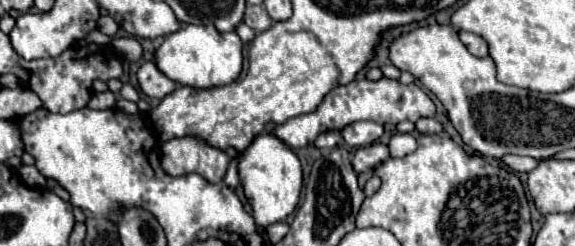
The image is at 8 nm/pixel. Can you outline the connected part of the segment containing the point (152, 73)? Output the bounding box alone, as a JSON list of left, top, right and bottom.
[138,60,176,100]

